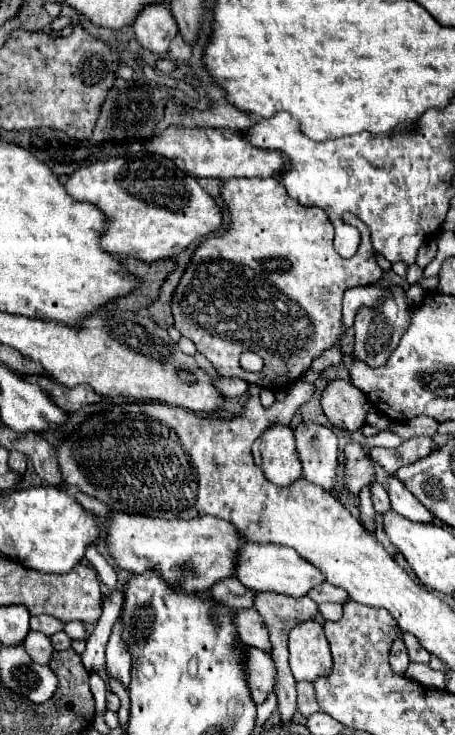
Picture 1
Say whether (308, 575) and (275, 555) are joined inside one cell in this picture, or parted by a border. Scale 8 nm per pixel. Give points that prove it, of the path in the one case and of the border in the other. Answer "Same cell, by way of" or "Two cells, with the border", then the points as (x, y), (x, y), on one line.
Same cell, by way of (286, 571)

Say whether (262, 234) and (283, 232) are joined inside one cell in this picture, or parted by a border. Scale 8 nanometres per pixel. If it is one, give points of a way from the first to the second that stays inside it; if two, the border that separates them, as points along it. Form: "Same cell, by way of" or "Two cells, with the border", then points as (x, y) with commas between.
Same cell, by way of (272, 232)

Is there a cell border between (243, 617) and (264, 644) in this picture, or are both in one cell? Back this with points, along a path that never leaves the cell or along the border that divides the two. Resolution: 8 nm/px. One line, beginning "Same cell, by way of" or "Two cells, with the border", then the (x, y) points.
Same cell, by way of (256, 630)

